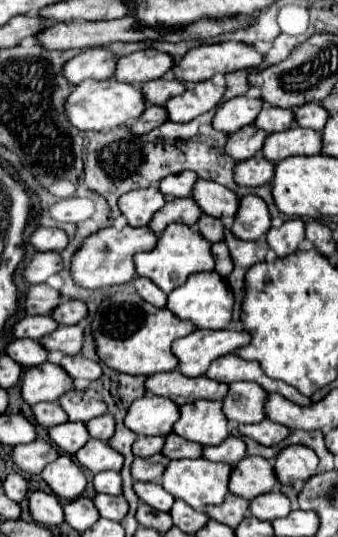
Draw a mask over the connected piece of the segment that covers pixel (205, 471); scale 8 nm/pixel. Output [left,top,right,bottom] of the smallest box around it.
[162,458,232,512]

